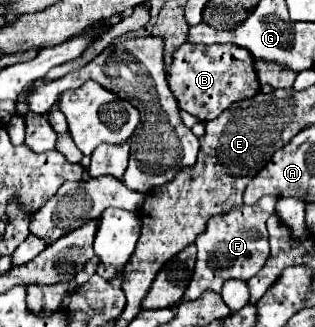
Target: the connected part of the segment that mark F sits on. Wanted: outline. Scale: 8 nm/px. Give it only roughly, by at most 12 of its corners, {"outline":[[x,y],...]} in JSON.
{"outline":[[277,198],[207,220],[181,302],[247,282],[269,258]]}

